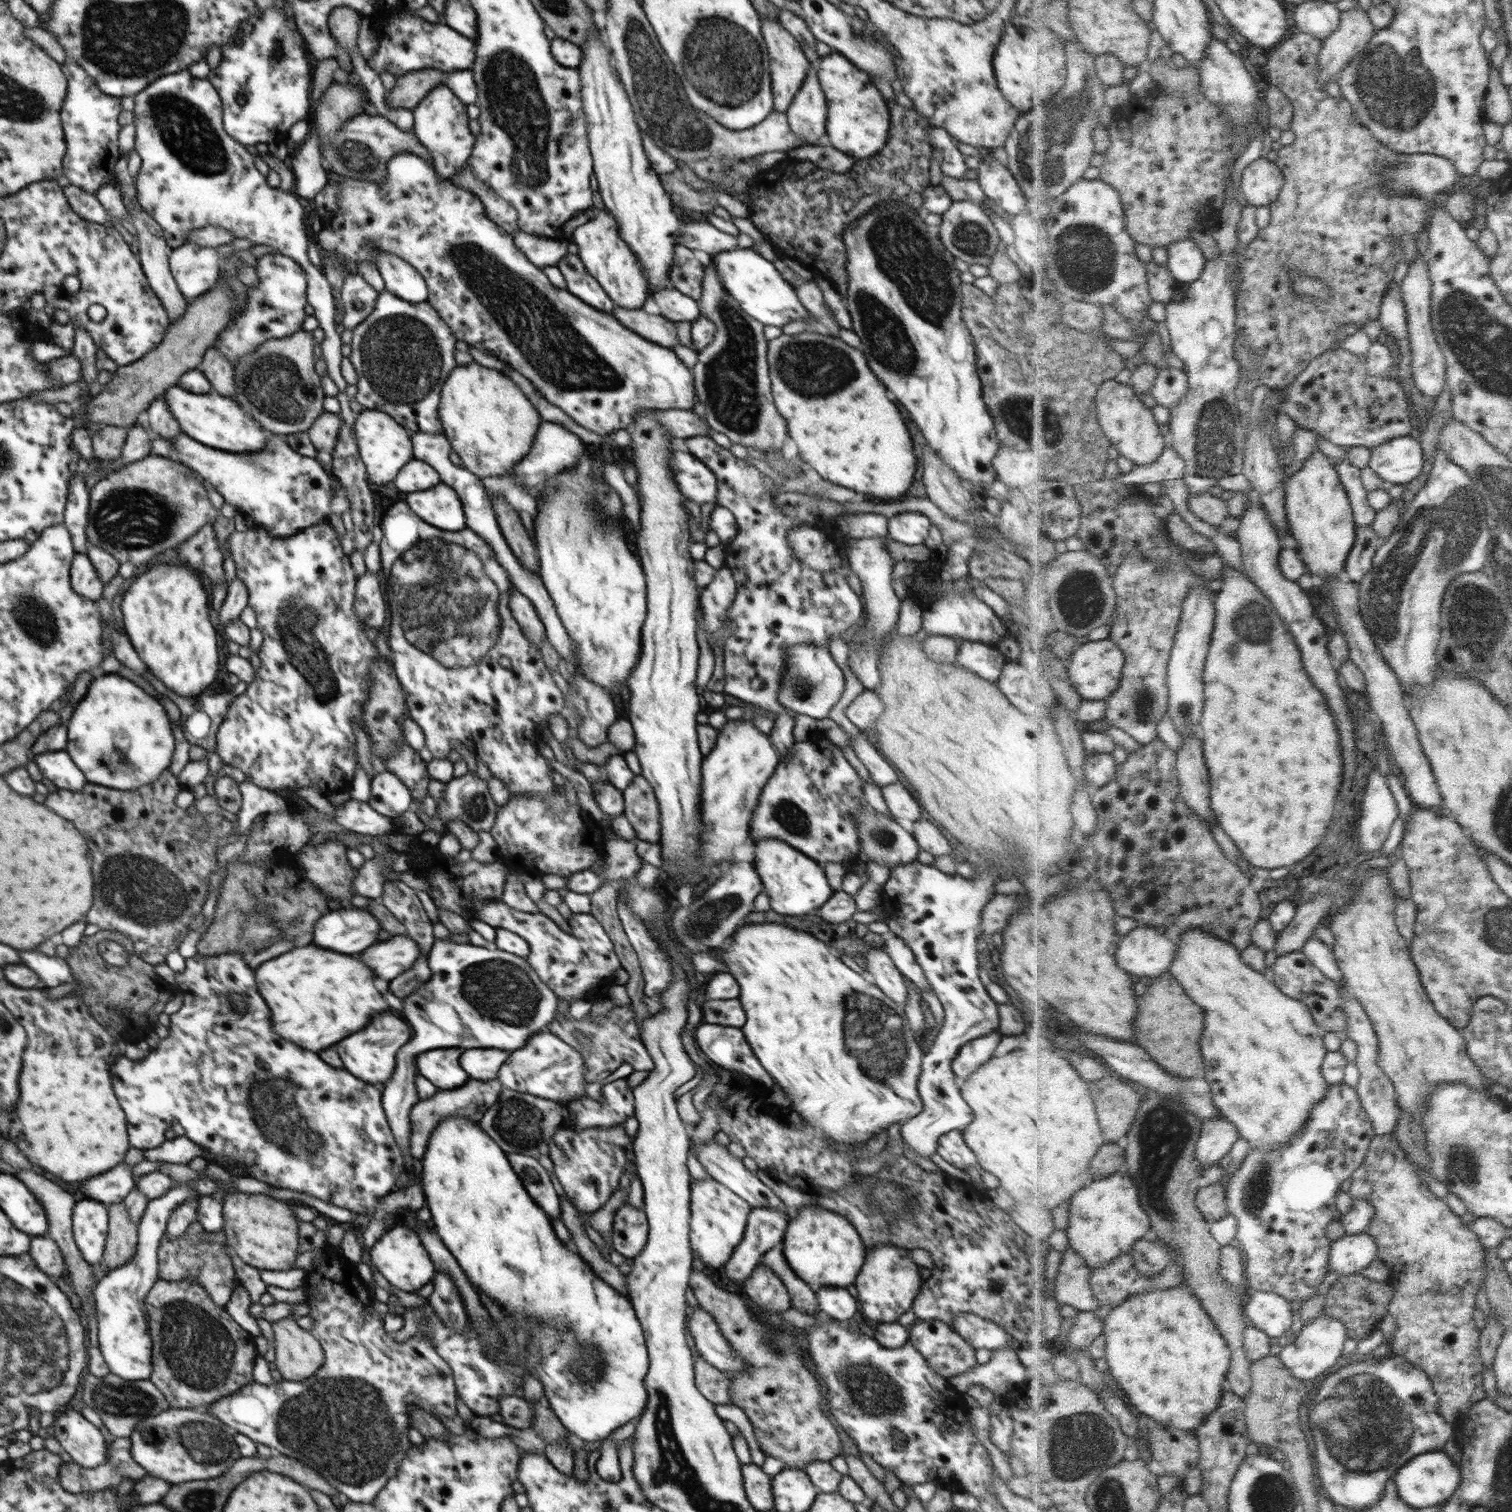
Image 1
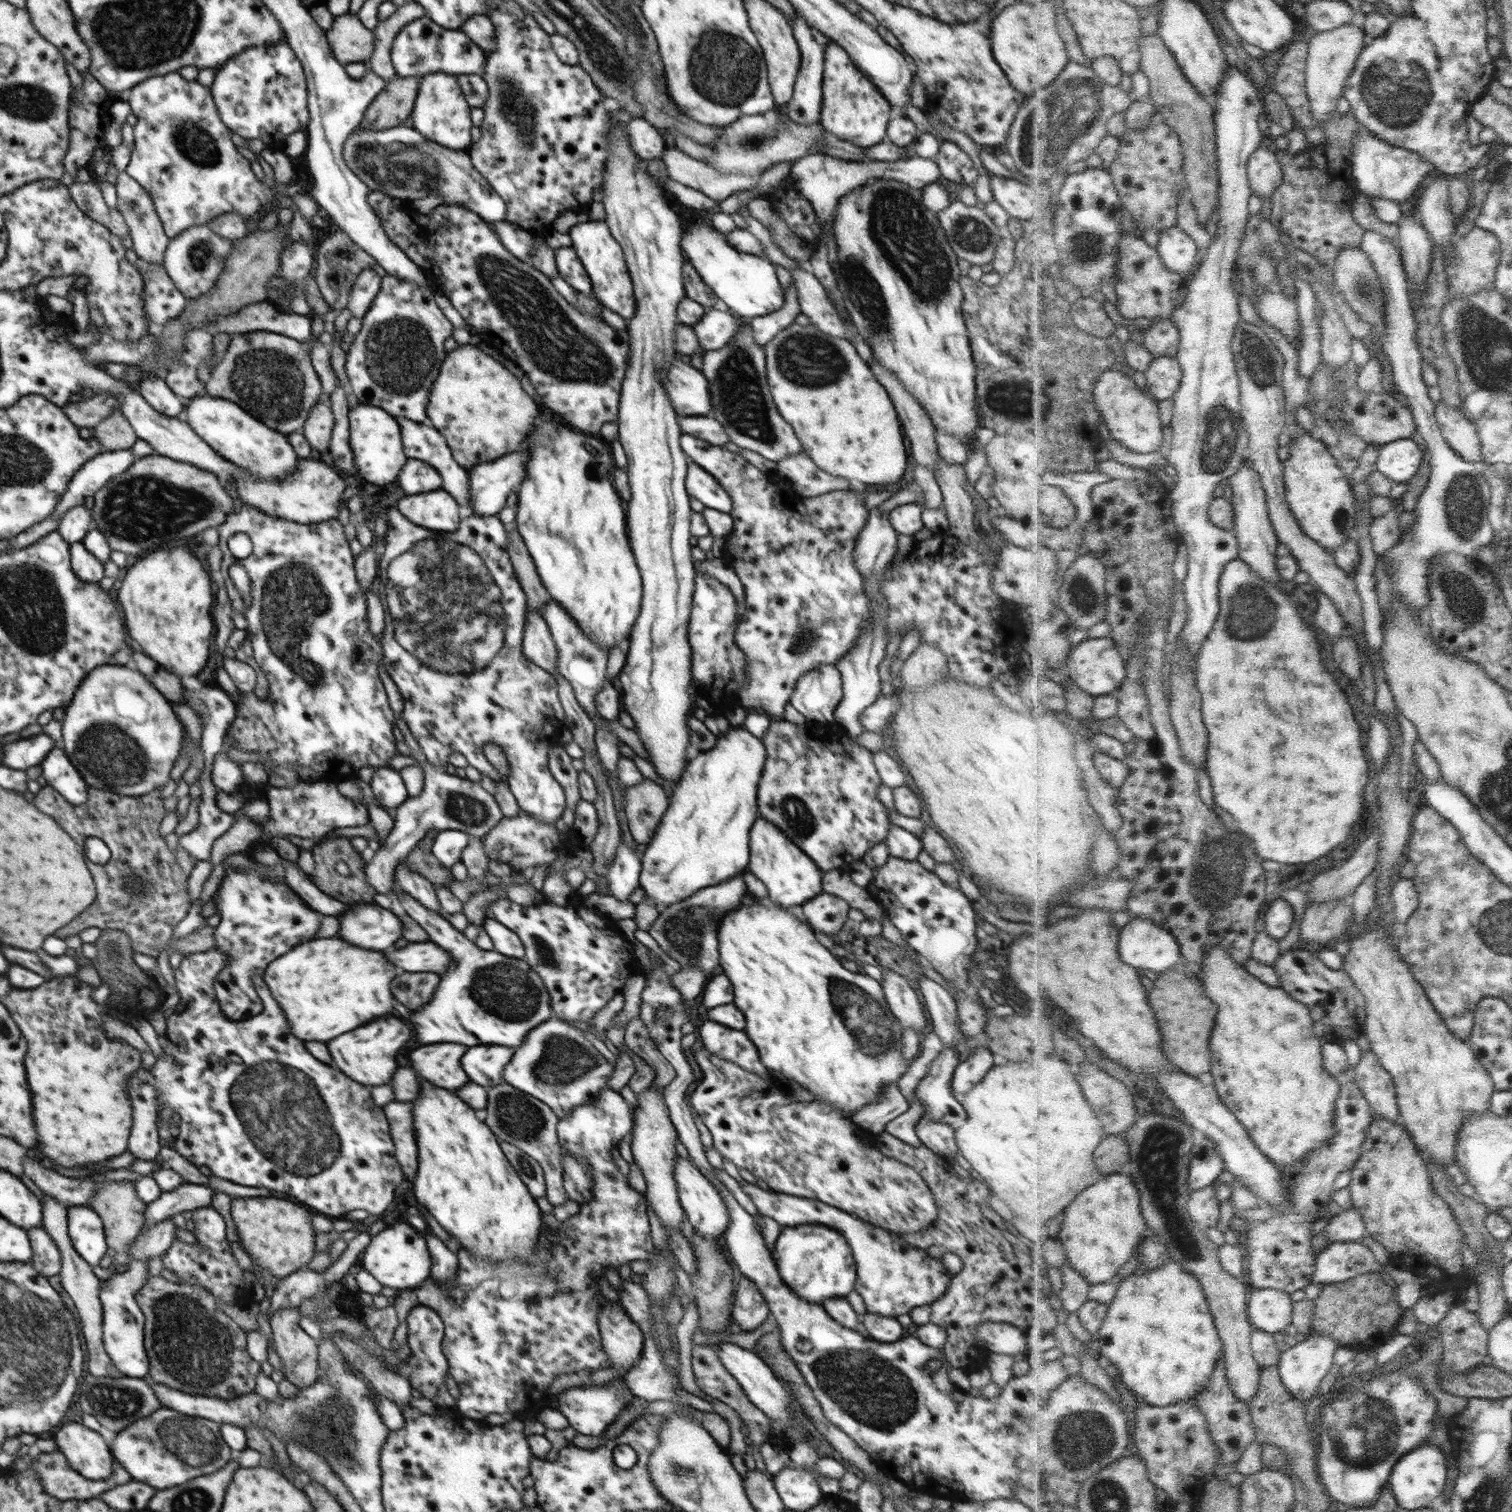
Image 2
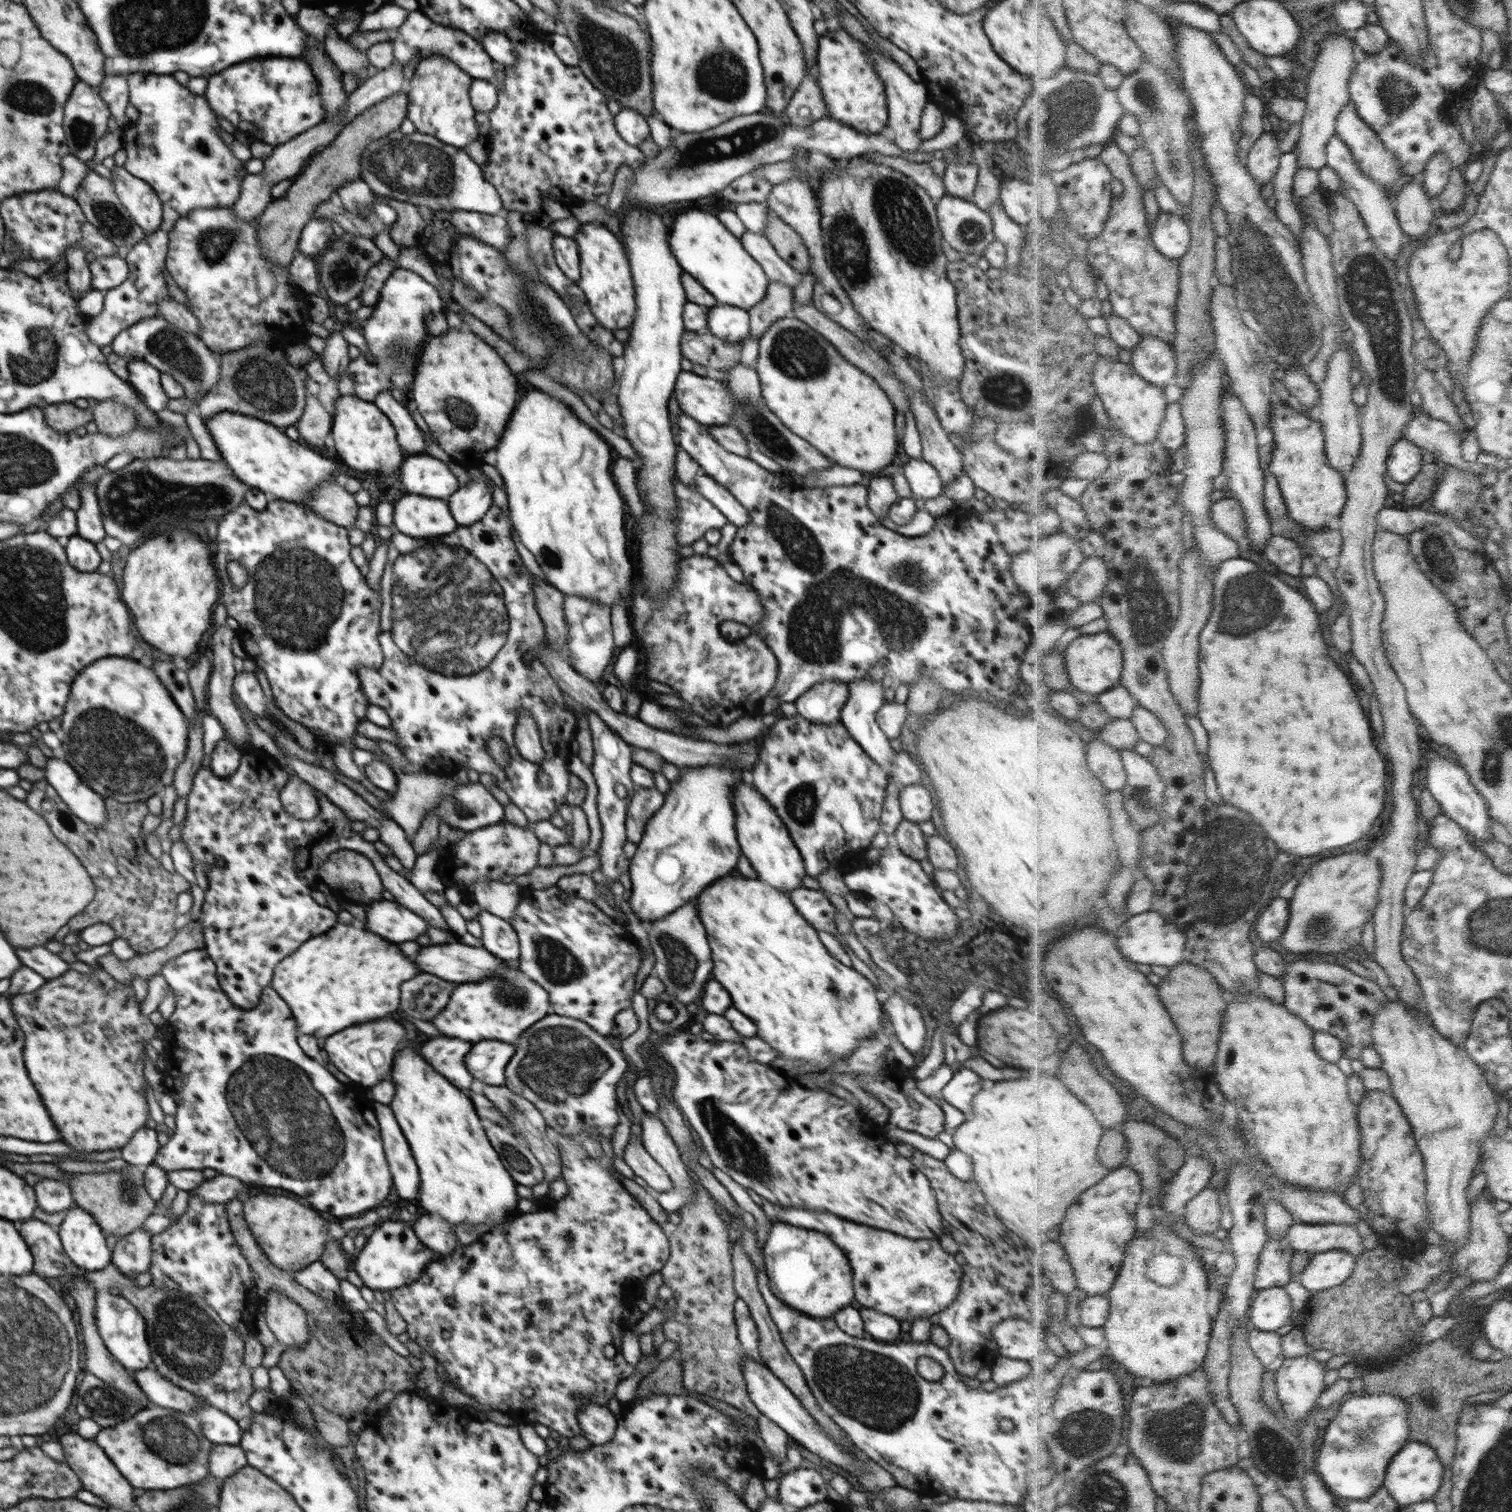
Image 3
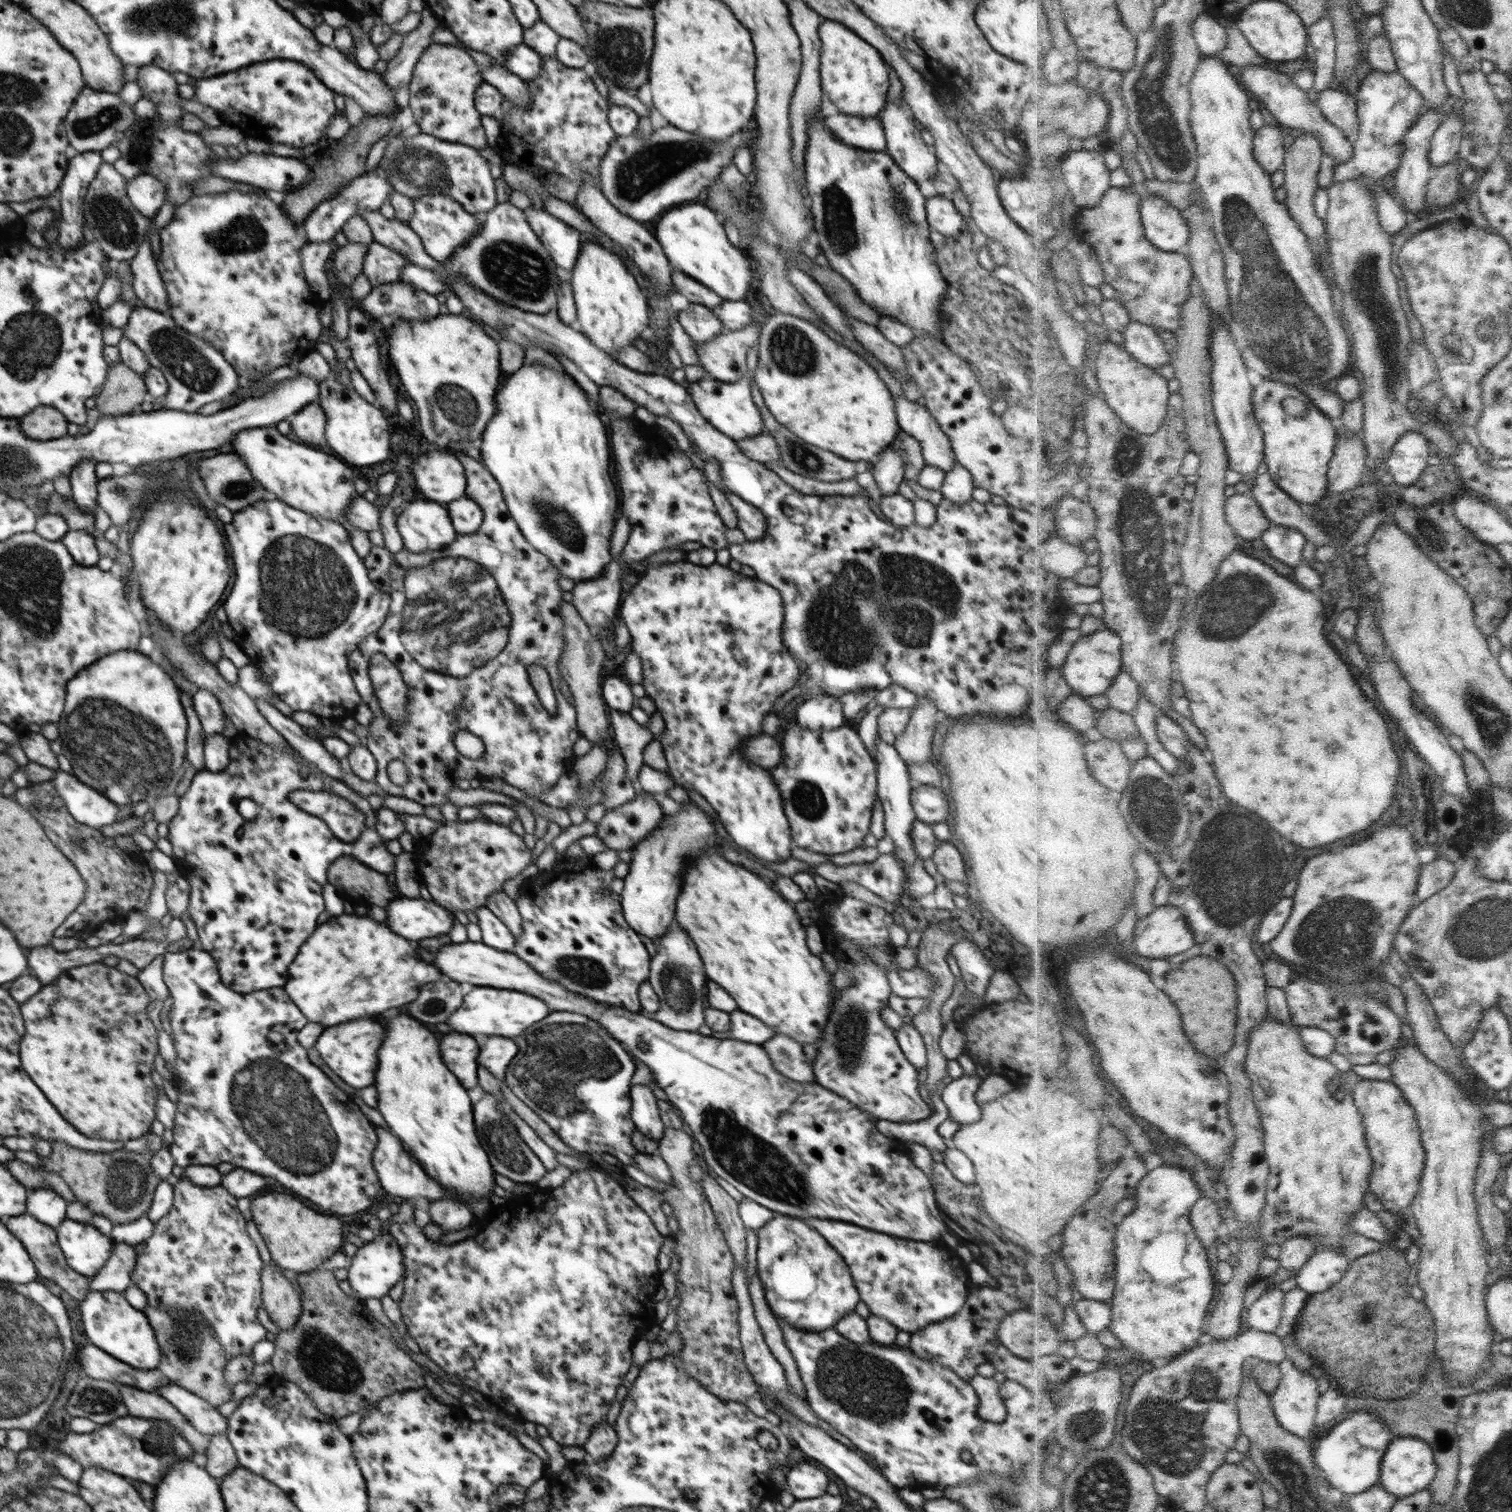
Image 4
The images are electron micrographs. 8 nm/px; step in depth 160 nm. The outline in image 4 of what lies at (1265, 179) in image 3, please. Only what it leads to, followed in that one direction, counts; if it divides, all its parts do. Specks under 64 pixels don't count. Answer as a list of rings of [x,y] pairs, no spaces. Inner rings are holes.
[[[1265,124],[1255,136],[1256,158],[1270,174],[1278,172],[1285,166],[1288,149],[1284,136],[1283,127],[1278,124]]]

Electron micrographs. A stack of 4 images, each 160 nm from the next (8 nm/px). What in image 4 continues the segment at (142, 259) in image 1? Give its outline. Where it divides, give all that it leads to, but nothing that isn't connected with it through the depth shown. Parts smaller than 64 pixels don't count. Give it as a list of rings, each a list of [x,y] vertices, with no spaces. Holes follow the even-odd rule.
[[[142,173],[128,180],[126,190],[132,206],[150,220],[167,200],[165,186],[151,174]]]

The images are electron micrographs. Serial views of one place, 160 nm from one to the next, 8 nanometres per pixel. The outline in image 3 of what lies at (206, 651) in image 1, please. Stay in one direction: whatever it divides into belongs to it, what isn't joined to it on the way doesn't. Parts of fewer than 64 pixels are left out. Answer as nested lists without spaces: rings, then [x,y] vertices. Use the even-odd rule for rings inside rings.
[[[180,527],[160,534],[160,538],[147,538],[127,556],[120,596],[131,610],[144,642],[164,654],[187,659],[208,630],[212,608],[220,596],[208,544],[195,532]]]

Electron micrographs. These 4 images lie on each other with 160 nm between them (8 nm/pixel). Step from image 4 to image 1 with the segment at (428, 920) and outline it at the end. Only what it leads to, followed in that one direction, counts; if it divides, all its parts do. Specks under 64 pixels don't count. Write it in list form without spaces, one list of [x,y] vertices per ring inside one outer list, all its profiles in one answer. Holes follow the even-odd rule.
[[[346,904],[342,908],[334,908],[332,912],[328,912],[315,922],[314,926],[314,944],[322,946],[322,948],[330,948],[336,950],[340,954],[354,954],[354,952],[362,952],[368,946],[372,946],[376,942],[378,932],[382,929],[379,920],[371,911],[365,908],[358,908]]]

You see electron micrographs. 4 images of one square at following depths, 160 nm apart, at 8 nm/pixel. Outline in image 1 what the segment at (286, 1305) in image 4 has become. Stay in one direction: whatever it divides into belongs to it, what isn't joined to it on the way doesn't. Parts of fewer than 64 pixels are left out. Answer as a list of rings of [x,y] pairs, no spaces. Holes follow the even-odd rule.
[[[284,1318],[271,1324],[274,1331],[276,1369],[282,1378],[287,1381],[303,1381],[310,1378],[325,1361],[323,1348],[308,1330],[298,1326],[296,1319]]]

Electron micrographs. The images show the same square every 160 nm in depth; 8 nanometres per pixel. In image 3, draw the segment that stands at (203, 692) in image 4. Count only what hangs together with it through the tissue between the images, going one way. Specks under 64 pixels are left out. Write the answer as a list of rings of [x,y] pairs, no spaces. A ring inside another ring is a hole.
[[[219,625],[213,634],[212,656],[214,656],[211,665],[212,670],[208,679],[206,703],[208,709],[206,713],[219,721],[229,735],[230,740],[236,745],[248,742],[250,736],[246,732],[245,721],[242,719],[238,708],[233,701],[233,680],[237,672],[233,665],[235,654],[232,652],[231,642],[235,637],[235,630],[231,627]]]

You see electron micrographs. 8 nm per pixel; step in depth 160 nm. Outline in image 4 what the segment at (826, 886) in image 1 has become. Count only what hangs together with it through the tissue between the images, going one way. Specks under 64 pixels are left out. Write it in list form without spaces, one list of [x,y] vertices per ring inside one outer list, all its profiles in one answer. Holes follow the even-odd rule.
[[[681,560],[673,563],[658,563],[656,566],[647,563],[644,576],[639,579],[630,591],[625,592],[619,607],[619,618],[625,621],[625,625],[631,634],[632,648],[641,660],[643,679],[641,685],[645,688],[646,696],[656,706],[656,711],[664,718],[664,732],[658,738],[664,750],[666,762],[669,766],[669,775],[674,783],[681,787],[693,788],[699,792],[718,813],[720,822],[732,837],[732,840],[742,849],[767,862],[786,860],[790,858],[790,845],[792,842],[791,828],[786,818],[783,798],[781,797],[776,783],[772,781],[771,770],[756,767],[748,761],[747,756],[742,753],[742,748],[748,740],[756,738],[762,733],[762,720],[770,714],[774,714],[773,707],[778,698],[790,688],[794,688],[801,675],[801,670],[796,659],[786,650],[783,645],[782,626],[784,622],[784,607],[781,594],[766,582],[752,576],[744,576],[739,572],[732,571],[728,565],[719,564],[717,561],[710,565],[696,565],[689,560]]]

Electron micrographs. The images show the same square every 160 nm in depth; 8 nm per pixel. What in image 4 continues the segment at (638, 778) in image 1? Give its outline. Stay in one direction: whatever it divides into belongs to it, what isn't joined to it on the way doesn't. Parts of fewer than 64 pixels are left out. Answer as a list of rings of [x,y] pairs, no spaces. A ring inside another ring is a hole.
[[[636,796],[613,811],[607,810],[594,836],[610,850],[626,851],[648,837],[664,816],[655,796]]]

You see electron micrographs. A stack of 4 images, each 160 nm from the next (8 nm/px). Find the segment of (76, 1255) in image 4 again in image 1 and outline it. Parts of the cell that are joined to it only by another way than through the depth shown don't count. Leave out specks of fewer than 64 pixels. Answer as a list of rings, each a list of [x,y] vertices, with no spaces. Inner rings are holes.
[[[79,1198],[71,1217],[73,1237],[82,1257],[94,1268],[104,1257],[108,1234],[108,1207],[101,1202]]]

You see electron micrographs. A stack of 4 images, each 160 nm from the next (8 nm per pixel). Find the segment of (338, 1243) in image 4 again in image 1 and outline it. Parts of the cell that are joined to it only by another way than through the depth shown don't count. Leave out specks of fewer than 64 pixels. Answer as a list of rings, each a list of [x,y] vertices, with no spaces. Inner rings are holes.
[[[226,1190],[223,1196],[225,1245],[234,1249],[246,1264],[257,1269],[290,1270],[298,1252],[298,1220],[290,1210],[290,1204],[272,1200],[264,1194],[246,1194]]]

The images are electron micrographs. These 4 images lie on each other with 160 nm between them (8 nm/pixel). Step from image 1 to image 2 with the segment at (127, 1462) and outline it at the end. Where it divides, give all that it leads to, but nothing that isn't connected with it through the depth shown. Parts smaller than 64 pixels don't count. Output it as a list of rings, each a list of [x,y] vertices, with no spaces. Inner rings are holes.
[[[55,1450],[52,1453],[41,1452],[41,1454],[34,1457],[26,1454],[24,1457],[18,1457],[11,1466],[8,1466],[5,1469],[8,1470],[7,1474],[3,1476],[6,1478],[8,1478],[8,1474],[11,1473],[25,1471],[26,1469],[34,1469],[40,1475],[41,1483],[45,1486],[45,1491],[48,1494],[59,1498],[61,1501],[98,1497],[103,1492],[106,1492],[115,1486],[128,1483],[133,1480],[132,1475],[124,1469],[118,1461],[113,1462],[113,1473],[107,1479],[97,1481],[90,1480],[89,1478],[82,1476],[79,1472],[76,1472],[59,1450]]]

